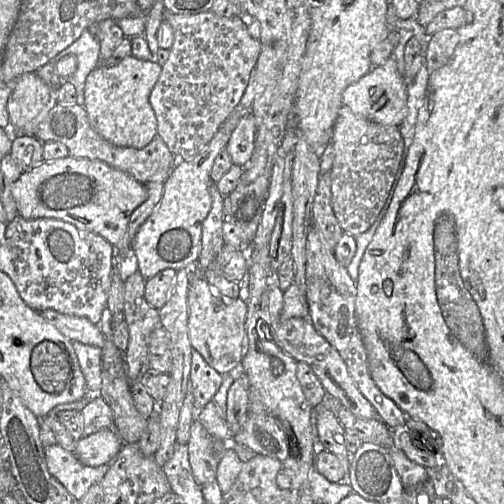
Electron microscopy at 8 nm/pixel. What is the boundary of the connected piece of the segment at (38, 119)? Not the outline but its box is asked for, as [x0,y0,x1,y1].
[7,72,56,136]

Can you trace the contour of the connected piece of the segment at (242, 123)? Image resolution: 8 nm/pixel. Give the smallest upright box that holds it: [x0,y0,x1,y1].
[225,113,256,167]

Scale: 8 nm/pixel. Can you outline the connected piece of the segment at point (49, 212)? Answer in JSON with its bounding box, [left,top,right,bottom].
[11,156,148,262]

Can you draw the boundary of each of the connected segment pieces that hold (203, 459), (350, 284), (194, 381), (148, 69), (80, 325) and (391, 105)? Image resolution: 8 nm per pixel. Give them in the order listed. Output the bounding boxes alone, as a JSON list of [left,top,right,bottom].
[[187,419,230,487],[306,226,407,430],[190,349,224,409],[84,57,162,149],[40,309,106,348],[342,58,407,127]]

